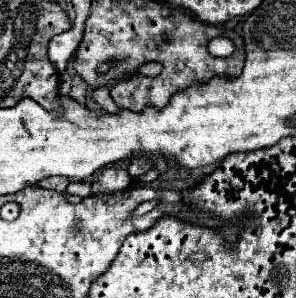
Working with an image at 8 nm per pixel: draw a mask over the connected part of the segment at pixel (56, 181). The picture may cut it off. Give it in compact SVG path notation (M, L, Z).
M50 176L50 178L42 178L38 180L34 186L38 188L46 188L46 190L54 190L54 192L66 192L66 186L70 184L70 180L66 176Z

